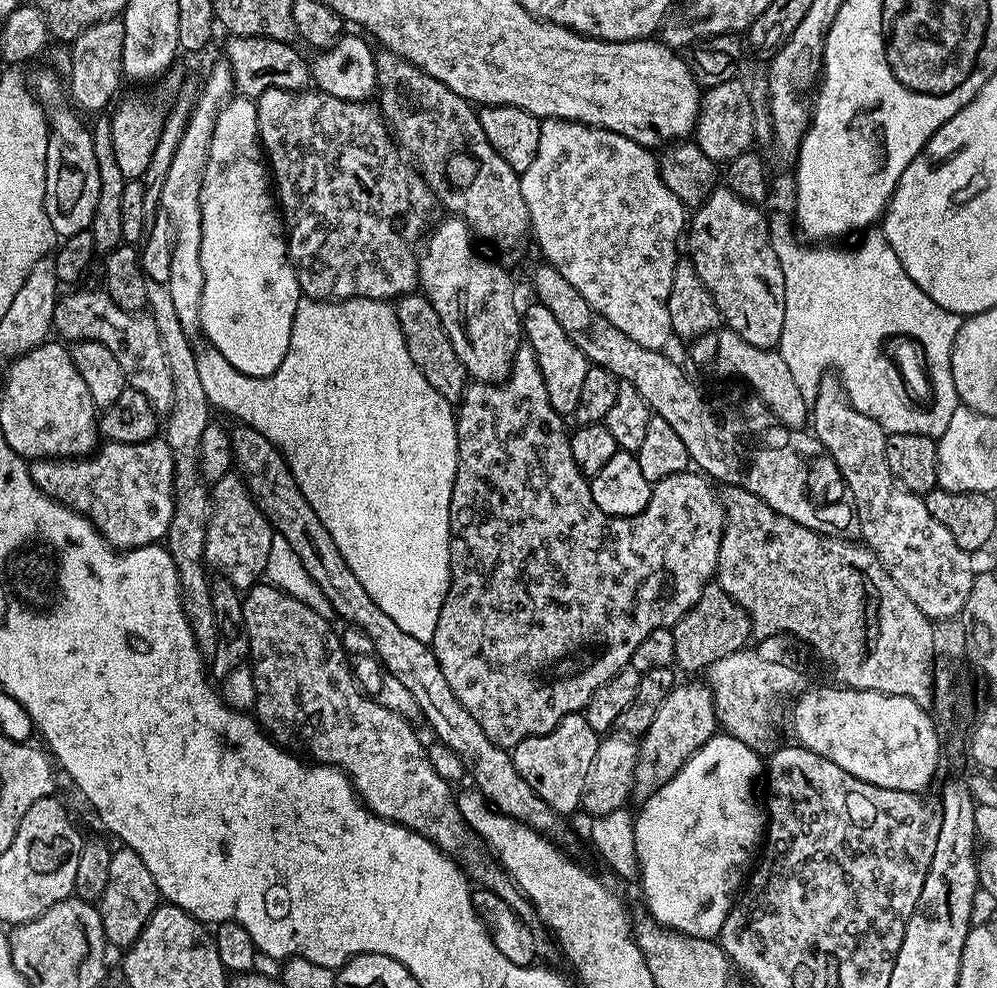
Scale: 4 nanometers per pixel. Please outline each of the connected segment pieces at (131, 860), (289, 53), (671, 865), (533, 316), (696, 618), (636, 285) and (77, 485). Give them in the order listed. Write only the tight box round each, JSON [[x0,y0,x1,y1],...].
[[98,846,162,950],[223,37,310,98],[633,736,766,940],[522,302,590,418],[671,582,752,673],[519,119,686,350],[28,438,174,550]]

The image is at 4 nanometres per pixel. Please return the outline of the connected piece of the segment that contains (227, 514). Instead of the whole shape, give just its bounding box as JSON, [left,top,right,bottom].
[204,472,272,590]

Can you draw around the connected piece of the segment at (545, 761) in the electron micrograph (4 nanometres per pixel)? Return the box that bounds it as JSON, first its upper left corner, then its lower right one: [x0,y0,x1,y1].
[511,714,601,814]

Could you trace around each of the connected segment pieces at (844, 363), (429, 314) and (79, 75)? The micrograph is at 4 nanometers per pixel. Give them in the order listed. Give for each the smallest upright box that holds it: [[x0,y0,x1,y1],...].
[[768,216,962,438],[395,294,470,402],[66,19,124,113]]

